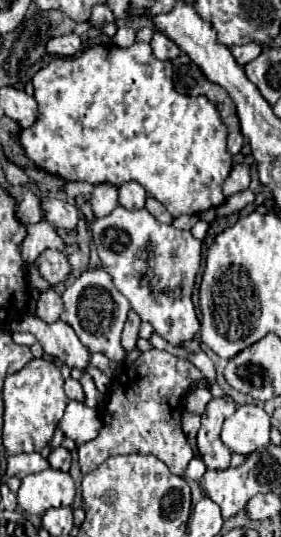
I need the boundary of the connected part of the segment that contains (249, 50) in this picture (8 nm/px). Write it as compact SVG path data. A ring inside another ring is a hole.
M250 42L250 44L246 44L246 46L234 46L234 48L232 48L232 54L234 54L234 58L236 58L236 62L238 62L240 66L246 66L246 64L252 62L254 58L258 58L260 52L262 52L262 48L260 48L256 42Z

